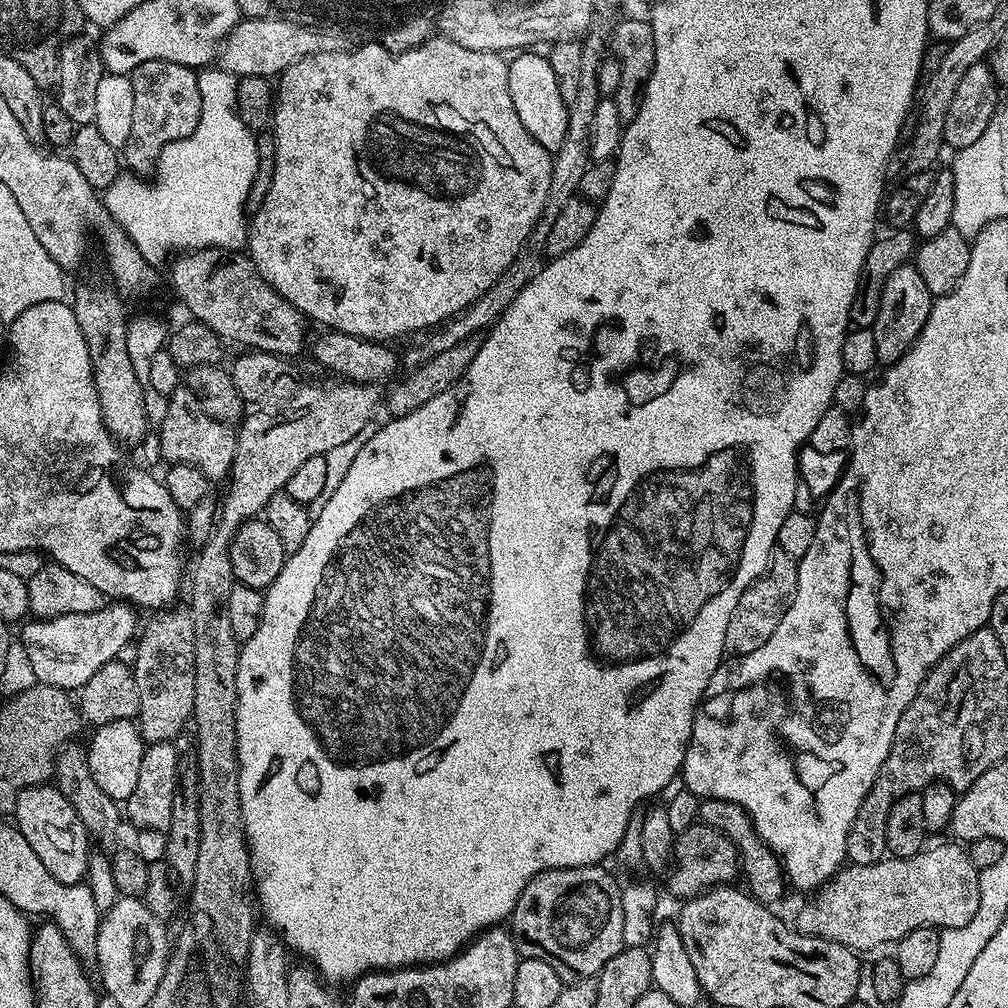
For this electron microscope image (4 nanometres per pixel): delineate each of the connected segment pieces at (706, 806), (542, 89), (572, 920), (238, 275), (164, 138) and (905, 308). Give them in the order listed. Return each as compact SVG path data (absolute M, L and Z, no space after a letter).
M703 799L699 803L698 818L701 823L710 825L712 828L719 828L723 836L732 839L732 844L740 857L742 880L744 876L745 882L748 883L746 885L748 895L765 906L776 906L776 903L784 896L784 888L786 889L784 870L776 853L768 849L753 830L752 821L748 819L746 810L742 810L742 806L734 802Z
M524 50L508 60L510 98L514 98L514 110L518 110L518 118L522 122L522 126L526 126L526 130L530 130L534 142L538 142L546 151L555 154L567 136L568 105L564 103L562 94L558 94L558 78L550 66L547 55L539 56L536 52L539 51Z
M604 866L590 868L551 868L540 872L528 882L526 890L518 898L510 917L512 941L521 957L542 958L558 970L561 980L575 982L595 978L602 966L614 958L626 946L622 938L621 885L604 869Z
M198 248L179 253L172 264L172 288L189 308L191 319L214 330L221 341L234 340L244 348L293 358L305 351L306 318L262 278L251 256L240 250Z
M147 60L130 75L134 86L134 123L124 145L140 144L140 152L160 152L170 142L194 134L202 114L202 94L193 69L178 62Z
M911 263L900 264L890 278L882 286L882 302L878 306L878 318L871 329L874 334L874 347L877 348L877 361L887 366L898 362L906 350L918 338L922 326L926 326L926 318L930 318L933 294L926 290L926 282L922 282L922 274Z

